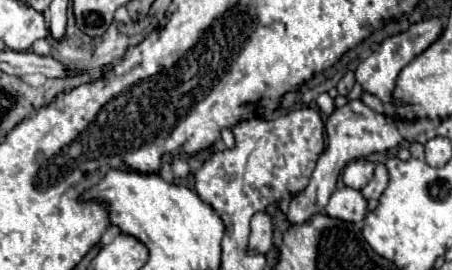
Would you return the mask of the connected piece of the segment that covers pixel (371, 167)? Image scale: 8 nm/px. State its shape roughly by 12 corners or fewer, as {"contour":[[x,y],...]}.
{"contour":[[357,159],[345,167],[341,179],[351,189],[371,181],[375,163]]}

